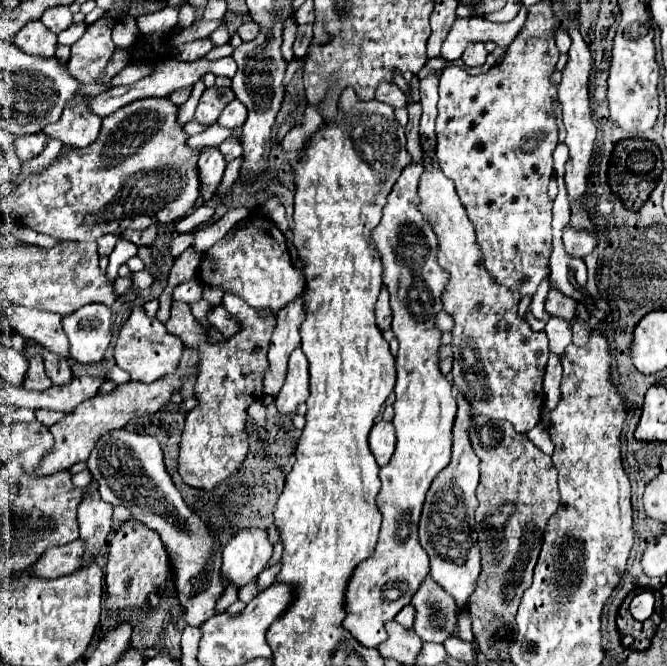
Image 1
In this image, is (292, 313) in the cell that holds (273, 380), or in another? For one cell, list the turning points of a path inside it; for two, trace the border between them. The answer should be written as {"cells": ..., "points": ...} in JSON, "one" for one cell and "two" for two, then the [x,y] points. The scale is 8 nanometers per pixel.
{"cells":"one","points":[[291,340]]}

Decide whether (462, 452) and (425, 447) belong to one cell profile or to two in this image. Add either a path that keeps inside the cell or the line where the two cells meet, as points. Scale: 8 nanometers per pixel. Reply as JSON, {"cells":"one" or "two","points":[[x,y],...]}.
{"cells":"two","points":[[418,527],[427,492],[433,480],[436,479],[437,474],[451,461],[453,428],[458,410],[455,392]]}

